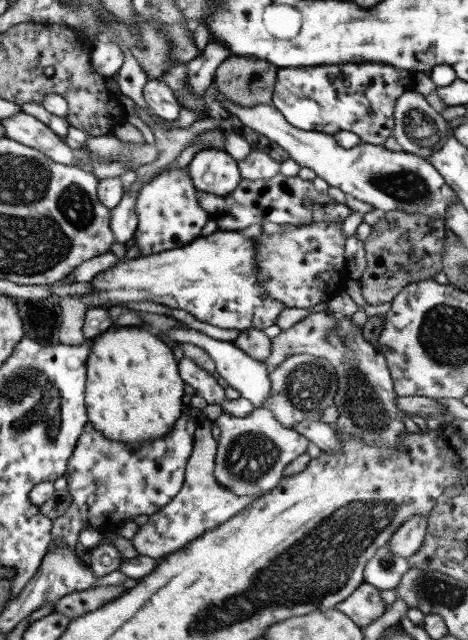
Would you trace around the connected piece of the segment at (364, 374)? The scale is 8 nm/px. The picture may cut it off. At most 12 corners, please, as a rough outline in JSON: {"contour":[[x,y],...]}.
{"contour":[[310,313],[273,337],[272,368],[322,357],[338,434],[399,450],[385,357],[350,318]]}

